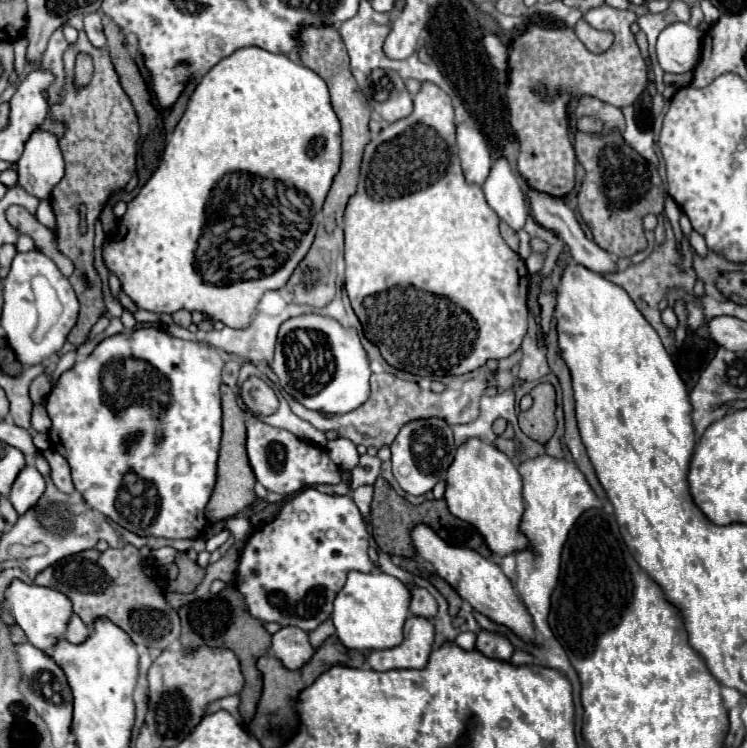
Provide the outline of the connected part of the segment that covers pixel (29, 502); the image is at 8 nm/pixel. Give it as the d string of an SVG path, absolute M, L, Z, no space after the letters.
M27 465L21 475L15 479L13 489L9 493L9 501L19 515L25 515L43 495L45 481L33 465Z

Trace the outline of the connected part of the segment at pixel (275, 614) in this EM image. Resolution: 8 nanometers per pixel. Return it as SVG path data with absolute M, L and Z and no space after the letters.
M305 487L293 499L283 503L279 515L271 523L259 527L249 537L239 559L235 583L239 593L245 597L251 617L263 623L275 621L281 627L293 625L309 633L319 623L331 617L333 599L345 585L349 571L361 571L361 573L373 571L367 547L369 547L369 533L363 523L363 515L359 513L355 501L349 495L325 495L313 487Z

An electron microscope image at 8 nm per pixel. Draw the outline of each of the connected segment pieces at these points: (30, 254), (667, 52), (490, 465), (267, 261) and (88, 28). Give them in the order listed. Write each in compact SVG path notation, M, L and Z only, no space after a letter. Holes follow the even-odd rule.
M33 249L33 251L27 251L27 253L17 253L15 259L13 259L13 265L11 265L11 271L9 275L5 277L3 281L3 315L1 315L1 327L5 329L7 333L7 341L17 357L17 361L25 367L31 367L31 365L39 365L43 363L45 359L49 359L51 355L59 353L63 343L67 341L67 335L69 331L75 327L77 323L77 317L79 317L79 301L75 297L75 291L69 283L69 279L57 269L57 265L53 263L53 259L49 259L47 255L43 255L41 251ZM37 275L43 275L49 279L49 283L55 287L57 295L59 295L59 301L63 305L63 311L59 315L59 319L55 321L53 327L49 327L49 331L41 337L41 341L37 343L37 327L33 323L33 315L31 315L31 301L27 297L31 297L31 279L37 277Z
M671 23L657 39L657 61L665 73L693 71L701 57L703 33L689 23Z
M467 439L457 447L445 483L445 501L449 511L477 527L495 555L509 555L525 547L527 539L519 533L519 521L525 509L521 497L521 475L503 451L481 439Z
M261 47L237 49L221 59L189 95L187 109L167 141L157 171L127 205L127 213L118 220L116 234L106 237L105 265L119 277L123 291L139 309L165 315L179 309L201 311L229 327L247 327L261 295L269 289L281 289L309 251L317 225L309 225L305 231L301 219L309 215L311 203L311 215L323 207L339 165L341 123L331 107L327 83L287 55L269 53Z
M99 13L85 15L85 33L95 47L105 47L105 35L103 35L103 25L101 25Z

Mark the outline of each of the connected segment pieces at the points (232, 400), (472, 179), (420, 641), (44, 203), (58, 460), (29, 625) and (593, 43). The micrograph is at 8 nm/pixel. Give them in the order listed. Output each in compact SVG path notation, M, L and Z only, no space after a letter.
M225 383L221 385L221 401L223 401L223 437L221 437L221 447L219 447L219 461L217 461L217 483L211 493L211 499L207 503L207 519L209 521L221 521L227 517L233 517L247 505L255 501L253 493L253 471L249 467L247 455L245 455L245 417L243 409L237 405L237 395L227 387Z
M469 125L457 127L457 147L463 175L471 185L483 185L491 171L491 155L479 131Z
M409 617L403 627L403 643L383 651L371 651L367 663L375 671L423 669L433 649L433 623L425 617Z
M41 199L41 201L39 201L39 207L37 207L35 217L37 217L39 223L43 223L45 227L53 229L53 219L55 219L55 215L53 215L53 209L49 207L49 201L47 201L47 199Z
M47 449L41 451L41 455L47 459L49 467L51 467L51 481L55 483L55 487L63 493L73 493L75 487L71 483L71 469L69 463L55 451L55 449Z
M13 579L11 585L5 589L5 603L7 603L9 613L15 619L15 623L25 631L27 641L45 653L49 653L53 643L57 641L57 637L61 637L65 633L67 621L73 613L69 599L65 595L61 595L61 591L49 589L49 587L39 587L35 583L25 583L21 579Z
M579 19L577 25L573 27L575 35L583 41L583 45L593 51L593 53L601 53L601 51L607 51L613 43L613 33L609 31L599 31L599 29L593 29L585 19Z

